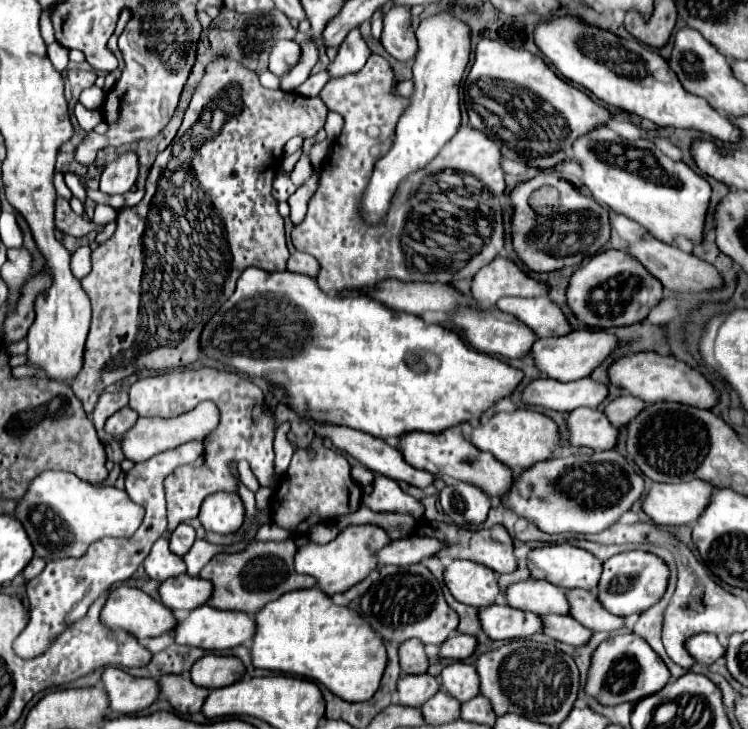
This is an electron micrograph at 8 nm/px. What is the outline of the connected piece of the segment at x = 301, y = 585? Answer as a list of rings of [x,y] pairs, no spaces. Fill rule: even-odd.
[[[285,539],[285,541],[251,543],[241,553],[217,553],[199,573],[201,579],[207,579],[213,583],[213,593],[211,593],[207,605],[211,605],[215,609],[243,611],[243,613],[253,615],[265,603],[279,599],[283,593],[313,587],[315,585],[313,577],[299,575],[293,569],[295,551],[297,551],[295,541]]]

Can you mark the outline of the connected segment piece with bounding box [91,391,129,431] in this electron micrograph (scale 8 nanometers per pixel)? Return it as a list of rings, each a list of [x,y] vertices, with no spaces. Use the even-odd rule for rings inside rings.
[[[117,391],[117,393],[101,393],[95,409],[93,409],[93,415],[91,415],[91,421],[95,425],[97,431],[103,429],[105,421],[119,409],[123,409],[125,405],[129,403],[129,397],[125,391]]]

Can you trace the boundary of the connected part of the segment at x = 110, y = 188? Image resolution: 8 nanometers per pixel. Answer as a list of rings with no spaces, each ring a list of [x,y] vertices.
[[[125,151],[103,169],[101,191],[109,195],[127,193],[129,189],[135,187],[137,175],[139,175],[139,155],[135,151]]]

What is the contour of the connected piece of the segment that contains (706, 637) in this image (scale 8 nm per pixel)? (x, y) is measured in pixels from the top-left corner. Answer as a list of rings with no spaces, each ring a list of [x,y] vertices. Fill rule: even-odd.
[[[697,633],[685,641],[685,649],[689,655],[703,665],[715,663],[719,657],[723,657],[725,647],[719,643],[719,639],[711,633]]]

